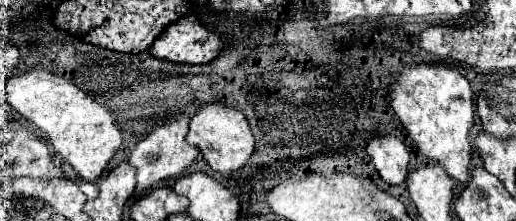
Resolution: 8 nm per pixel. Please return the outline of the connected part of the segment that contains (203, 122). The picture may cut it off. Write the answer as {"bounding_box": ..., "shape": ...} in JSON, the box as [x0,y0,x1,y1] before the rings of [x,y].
{"bounding_box":[187,103,255,173],"shape":[[[223,103],[205,105],[203,109],[199,109],[197,115],[193,115],[189,127],[191,129],[187,135],[187,143],[197,147],[201,151],[203,159],[207,161],[207,165],[217,173],[239,171],[241,167],[245,167],[245,163],[249,161],[249,157],[253,153],[255,139],[253,139],[253,133],[249,129],[245,115],[229,105],[223,105]]]}

